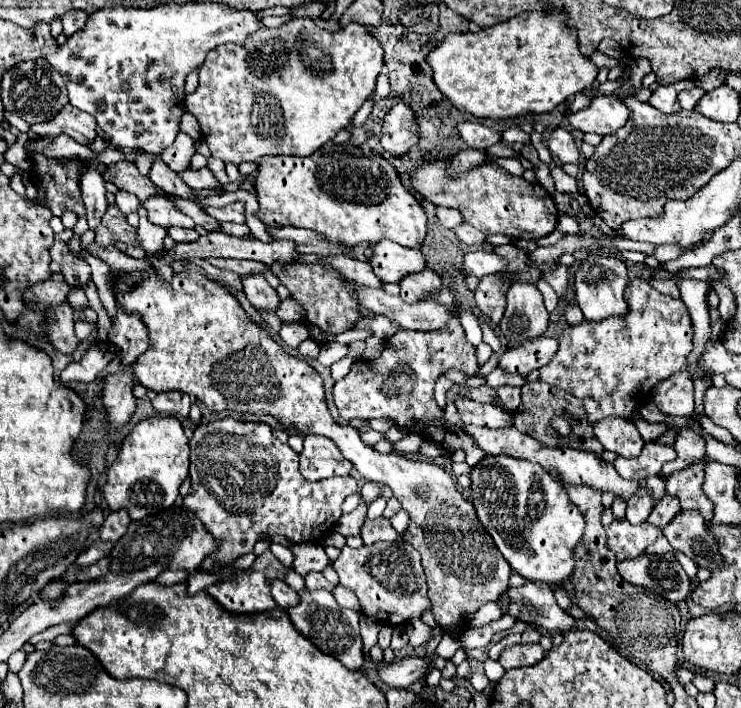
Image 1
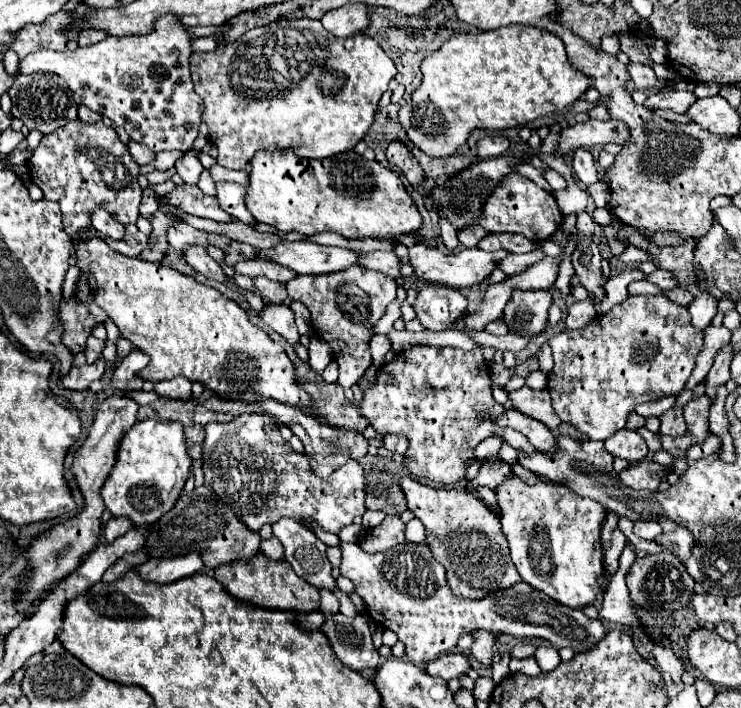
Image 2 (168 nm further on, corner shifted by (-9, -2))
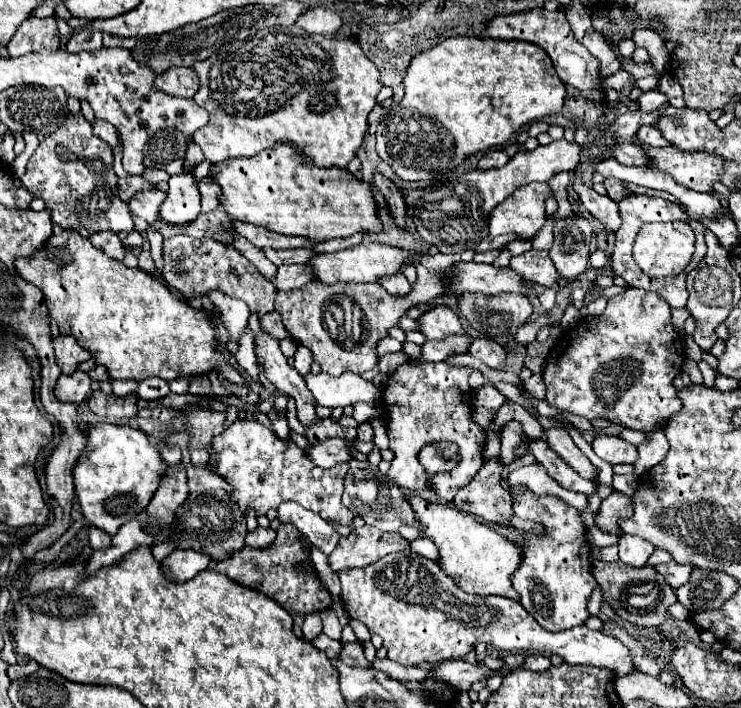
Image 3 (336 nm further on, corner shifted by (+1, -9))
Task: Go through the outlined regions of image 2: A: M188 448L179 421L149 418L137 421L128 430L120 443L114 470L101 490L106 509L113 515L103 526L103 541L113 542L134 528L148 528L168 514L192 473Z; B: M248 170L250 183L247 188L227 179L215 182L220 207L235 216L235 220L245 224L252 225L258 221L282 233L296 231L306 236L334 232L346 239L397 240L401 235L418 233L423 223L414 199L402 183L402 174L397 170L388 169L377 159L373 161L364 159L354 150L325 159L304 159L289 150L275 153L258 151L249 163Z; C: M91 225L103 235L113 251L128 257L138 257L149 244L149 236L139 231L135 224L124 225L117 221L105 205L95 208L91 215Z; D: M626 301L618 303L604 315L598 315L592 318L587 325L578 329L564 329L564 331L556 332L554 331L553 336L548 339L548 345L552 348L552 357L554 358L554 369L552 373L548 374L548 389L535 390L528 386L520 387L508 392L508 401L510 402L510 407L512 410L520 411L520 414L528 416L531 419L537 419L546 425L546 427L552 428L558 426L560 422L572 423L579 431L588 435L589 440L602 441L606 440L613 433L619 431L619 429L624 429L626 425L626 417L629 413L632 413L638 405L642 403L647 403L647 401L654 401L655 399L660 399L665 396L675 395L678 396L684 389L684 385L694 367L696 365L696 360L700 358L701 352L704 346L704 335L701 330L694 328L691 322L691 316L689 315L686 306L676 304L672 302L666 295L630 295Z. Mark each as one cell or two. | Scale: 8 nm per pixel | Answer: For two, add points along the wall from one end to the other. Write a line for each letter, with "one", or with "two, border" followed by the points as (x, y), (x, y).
A: two, border (113, 516), (127, 516), (137, 527)
B: two, border (247, 188), (244, 199), (245, 207), (255, 220)
C: two, border (125, 225), (124, 234), (121, 238), (105, 238)
D: two, border (548, 389), (553, 410), (561, 421)

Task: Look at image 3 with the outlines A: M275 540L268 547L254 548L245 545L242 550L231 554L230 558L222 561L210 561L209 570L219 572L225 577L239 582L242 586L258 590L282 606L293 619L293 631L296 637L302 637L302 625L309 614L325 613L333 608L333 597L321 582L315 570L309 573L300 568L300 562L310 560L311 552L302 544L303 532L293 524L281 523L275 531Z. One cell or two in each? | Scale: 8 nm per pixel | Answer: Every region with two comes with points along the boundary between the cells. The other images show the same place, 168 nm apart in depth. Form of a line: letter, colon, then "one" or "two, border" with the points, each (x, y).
A: one

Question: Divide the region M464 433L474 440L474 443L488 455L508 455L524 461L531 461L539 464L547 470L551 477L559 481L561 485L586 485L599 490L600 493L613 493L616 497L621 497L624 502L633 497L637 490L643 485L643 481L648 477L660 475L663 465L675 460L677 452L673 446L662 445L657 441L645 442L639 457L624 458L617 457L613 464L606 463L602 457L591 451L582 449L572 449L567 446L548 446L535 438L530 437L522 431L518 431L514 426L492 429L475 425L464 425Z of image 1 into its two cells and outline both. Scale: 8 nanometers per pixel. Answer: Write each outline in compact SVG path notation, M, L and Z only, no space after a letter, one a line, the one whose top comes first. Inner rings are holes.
M464 425L464 433L474 440L474 443L488 455L508 455L524 461L531 461L539 464L547 470L551 477L559 481L561 485L586 485L599 490L600 493L613 493L616 497L621 497L624 502L633 497L637 490L643 485L639 480L626 480L621 478L613 464L606 463L602 457L591 451L582 449L572 449L567 446L548 446L535 438L530 437L522 431L518 431L514 426L492 429L475 425Z
M651 441L645 442L639 457L617 457L613 465L621 478L643 482L648 477L660 475L663 465L675 460L676 457L677 452L673 446Z

